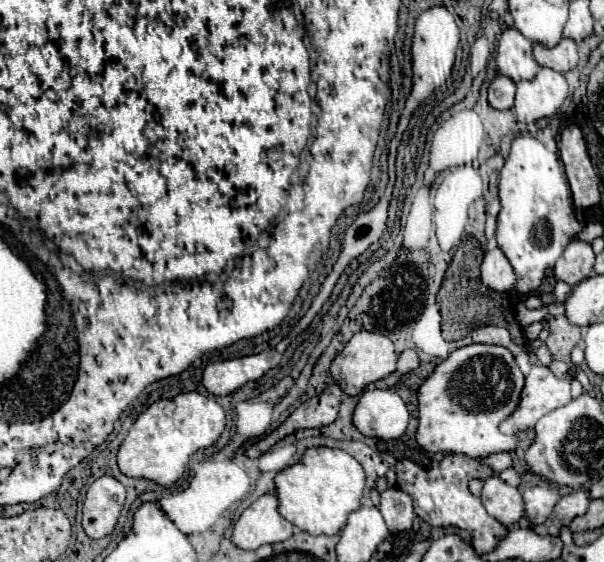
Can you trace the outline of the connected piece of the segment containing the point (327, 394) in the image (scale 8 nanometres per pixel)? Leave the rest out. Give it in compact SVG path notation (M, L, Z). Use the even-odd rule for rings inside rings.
M329 385L321 395L311 397L303 405L299 405L287 417L287 421L283 421L273 433L269 433L267 439L261 439L255 445L251 445L245 451L245 455L247 457L259 457L265 451L269 451L277 441L295 433L297 429L307 429L307 427L317 427L319 429L319 427L325 427L325 425L333 423L337 419L337 413L339 413L341 397L343 397L341 387L339 385Z

